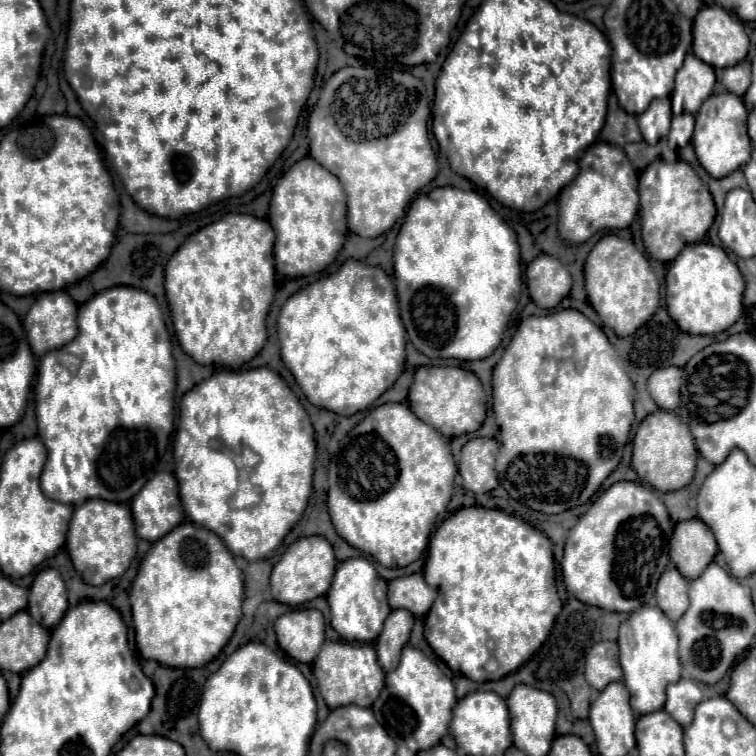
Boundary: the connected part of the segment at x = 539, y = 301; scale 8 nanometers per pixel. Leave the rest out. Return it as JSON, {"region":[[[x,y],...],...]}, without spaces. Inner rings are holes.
{"region":[[[538,255],[526,269],[526,285],[538,307],[554,309],[570,293],[572,277],[556,257]]]}

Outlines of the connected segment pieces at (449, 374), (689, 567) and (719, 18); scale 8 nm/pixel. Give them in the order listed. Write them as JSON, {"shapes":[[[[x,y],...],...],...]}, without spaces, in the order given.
{"shapes":[[[[420,367],[414,373],[408,405],[418,419],[436,427],[444,437],[474,433],[486,419],[486,395],[480,379],[460,367]]],[[[700,519],[676,525],[670,539],[670,561],[686,579],[696,579],[712,563],[718,543],[710,527]]],[[[718,5],[704,7],[700,11],[700,15],[696,15],[692,33],[694,33],[694,43],[692,43],[694,55],[704,59],[704,63],[708,63],[708,65],[712,65],[716,69],[732,67],[736,63],[742,63],[746,59],[746,55],[748,55],[750,39],[748,39],[746,31],[744,31],[744,23],[734,13],[728,13]]]]}

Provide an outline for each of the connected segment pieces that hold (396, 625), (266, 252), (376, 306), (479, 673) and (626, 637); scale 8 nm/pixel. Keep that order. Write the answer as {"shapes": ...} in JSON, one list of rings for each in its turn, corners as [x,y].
{"shapes":[[[[394,609],[390,617],[384,621],[384,629],[376,641],[378,661],[384,671],[394,671],[400,661],[400,651],[410,639],[410,631],[414,625],[414,615],[404,609]]],[[[228,213],[220,221],[206,225],[190,235],[166,265],[166,297],[170,303],[174,331],[184,353],[200,365],[216,365],[224,369],[238,369],[254,359],[266,339],[266,317],[274,299],[274,231],[268,221]]],[[[348,259],[336,273],[310,283],[282,305],[278,315],[278,341],[284,365],[312,405],[338,415],[354,415],[370,407],[404,370],[406,331],[398,311],[396,287],[380,267]]],[[[462,507],[452,513],[430,539],[424,579],[436,589],[424,635],[434,653],[446,661],[454,673],[472,681],[496,681],[522,667],[542,647],[562,609],[562,601],[556,593],[550,539],[542,531],[500,509]]],[[[644,605],[620,625],[618,647],[624,683],[632,695],[632,709],[638,715],[662,709],[666,701],[666,685],[680,679],[676,625],[670,619],[664,619],[664,613],[658,607]]]]}

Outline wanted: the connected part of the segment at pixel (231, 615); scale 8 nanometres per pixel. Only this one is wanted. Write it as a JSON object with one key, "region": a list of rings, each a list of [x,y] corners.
{"region":[[[190,521],[180,523],[168,535],[164,535],[164,539],[158,539],[150,547],[132,583],[130,605],[140,657],[146,661],[154,659],[166,667],[182,669],[196,669],[210,663],[232,637],[242,615],[242,599],[244,575],[236,567],[232,553],[224,547],[220,537]]]}

